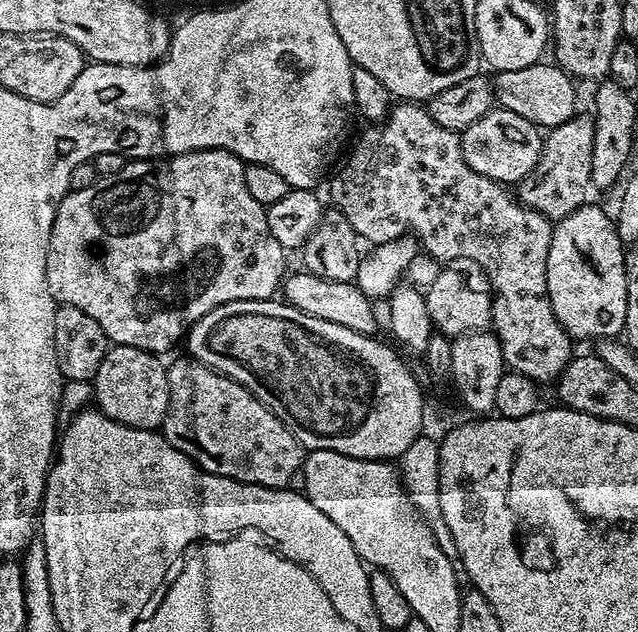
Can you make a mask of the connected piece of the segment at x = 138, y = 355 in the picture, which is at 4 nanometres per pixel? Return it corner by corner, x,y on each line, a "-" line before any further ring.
117,344
108,347
105,358
101,358
101,366
93,381
93,400
98,411
105,413
109,418
113,418
113,422
121,422
130,428
158,429
162,425
169,406
168,365
162,364
159,360
162,359
156,353
137,350
133,346

